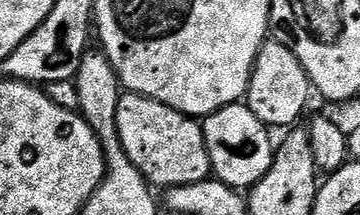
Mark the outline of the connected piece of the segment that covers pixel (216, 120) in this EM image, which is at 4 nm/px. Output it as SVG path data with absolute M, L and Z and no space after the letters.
M246 103L230 104L213 114L202 117L205 146L209 150L209 162L214 179L225 182L230 188L250 190L255 187L265 174L269 174L269 166L273 166L276 145L271 144L272 129L249 110Z

